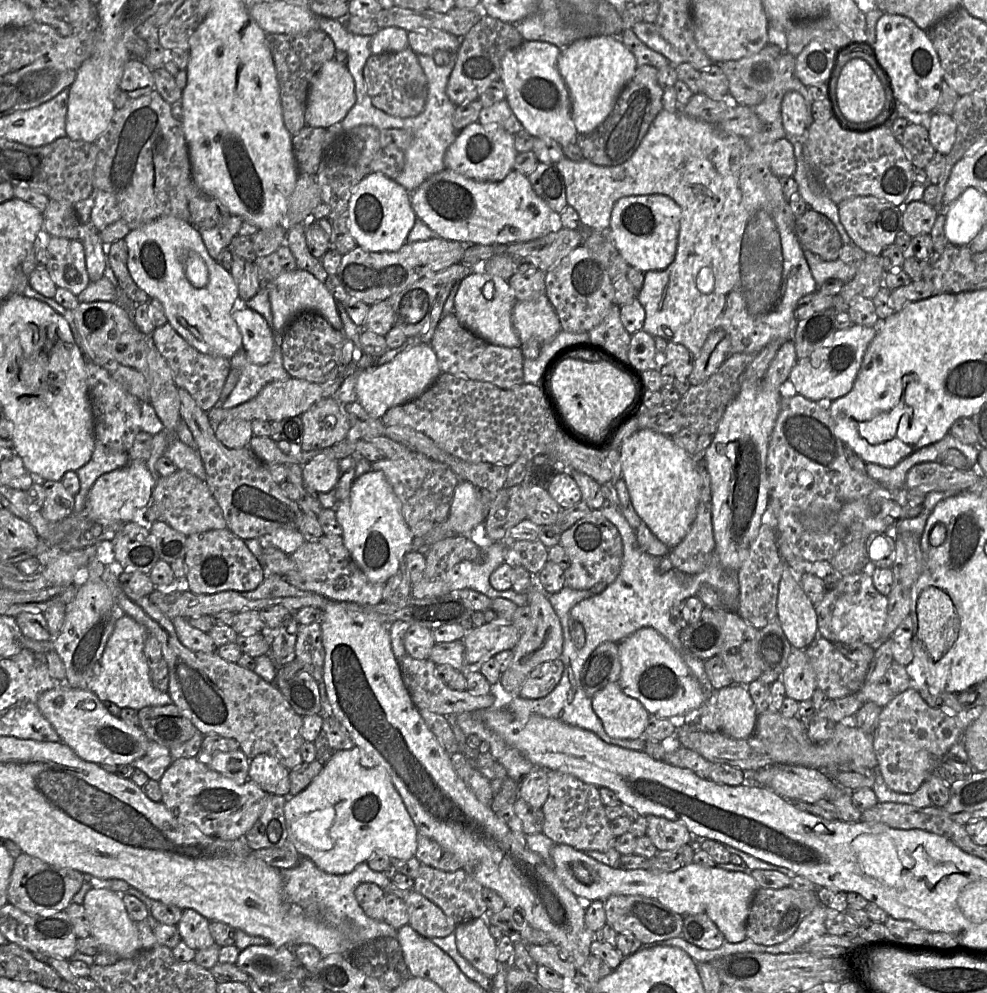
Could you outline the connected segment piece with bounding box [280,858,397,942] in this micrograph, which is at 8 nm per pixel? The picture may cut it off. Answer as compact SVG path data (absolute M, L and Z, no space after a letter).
M303 858L296 867L280 869L280 872L283 878L284 898L288 902L301 906L308 915L328 922L350 921L360 927L358 936L362 937L363 942L368 942L378 937L396 938L397 929L385 920L377 921L368 917L355 897L355 890L361 883L375 883L385 889L391 882L383 872L372 870L367 862L359 864L350 873L337 875L323 871L311 860Z

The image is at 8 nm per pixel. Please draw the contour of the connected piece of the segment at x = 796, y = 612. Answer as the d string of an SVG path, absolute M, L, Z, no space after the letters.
M787 566L779 583L777 621L793 648L803 650L818 637L815 605L803 592L800 577Z

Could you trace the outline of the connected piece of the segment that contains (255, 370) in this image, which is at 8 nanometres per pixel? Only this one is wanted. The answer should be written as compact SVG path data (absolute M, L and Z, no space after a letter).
M275 333L275 349L271 360L264 365L256 365L249 361L244 351L230 359L230 366L239 369L239 379L227 400L220 406L230 409L255 398L260 391L274 381L285 381L291 376L283 365L281 334Z

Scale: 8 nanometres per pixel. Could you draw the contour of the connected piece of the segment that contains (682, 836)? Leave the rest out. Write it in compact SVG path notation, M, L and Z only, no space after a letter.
M647 815L646 819L646 836L658 851L675 850L693 841L693 835L683 824L654 815Z

